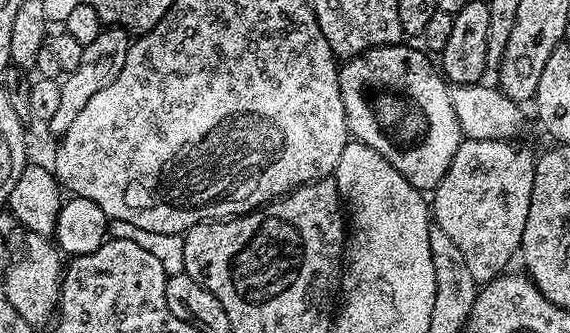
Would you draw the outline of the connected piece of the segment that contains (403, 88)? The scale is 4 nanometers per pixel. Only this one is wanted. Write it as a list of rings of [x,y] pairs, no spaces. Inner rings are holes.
[[[416,44],[380,45],[358,57],[348,58],[339,69],[339,87],[352,140],[379,151],[379,155],[383,155],[383,159],[387,159],[387,163],[391,163],[391,167],[407,179],[407,183],[422,191],[432,191],[443,175],[447,175],[463,138],[459,119],[455,119],[455,107],[451,107],[450,86],[440,68],[429,62],[430,54],[424,48],[416,49],[413,45]]]

